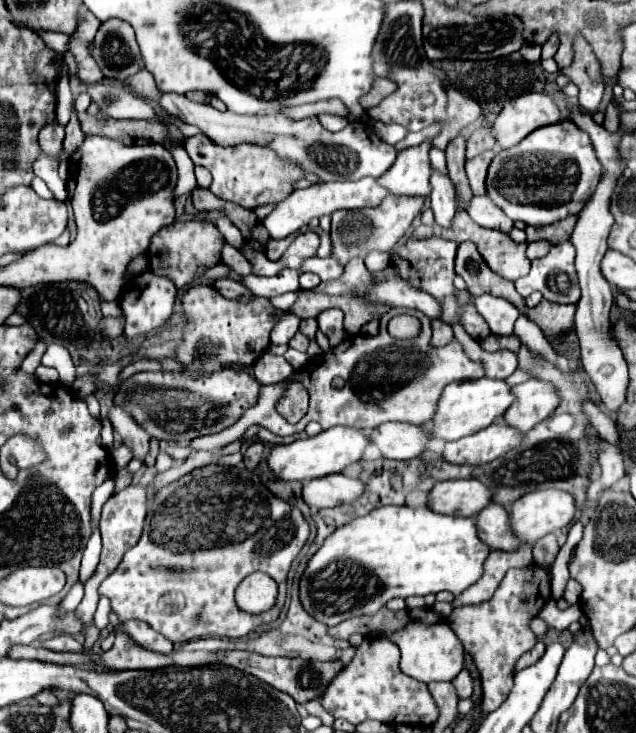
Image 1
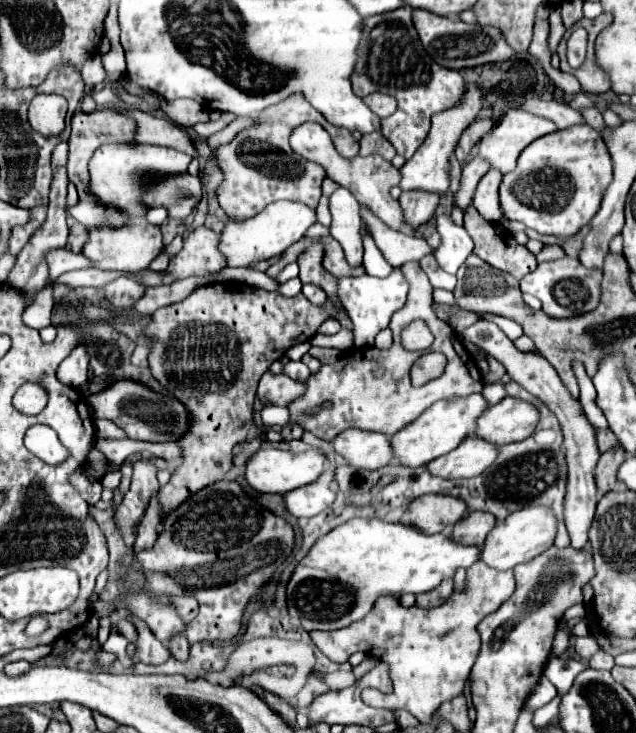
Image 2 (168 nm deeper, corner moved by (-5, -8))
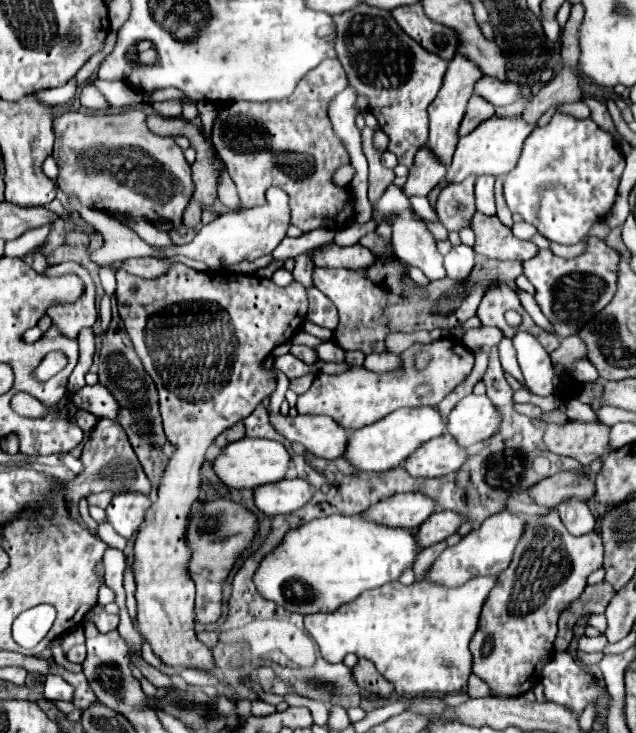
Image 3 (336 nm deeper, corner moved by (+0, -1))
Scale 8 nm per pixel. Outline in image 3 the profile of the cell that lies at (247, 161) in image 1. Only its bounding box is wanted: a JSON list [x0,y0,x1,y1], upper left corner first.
[212,58,356,232]

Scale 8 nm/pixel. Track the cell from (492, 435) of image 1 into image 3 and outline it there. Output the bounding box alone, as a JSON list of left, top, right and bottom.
[404,434,468,478]

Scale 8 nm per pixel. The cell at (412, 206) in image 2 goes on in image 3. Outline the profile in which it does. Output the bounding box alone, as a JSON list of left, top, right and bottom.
[404,144,446,196]

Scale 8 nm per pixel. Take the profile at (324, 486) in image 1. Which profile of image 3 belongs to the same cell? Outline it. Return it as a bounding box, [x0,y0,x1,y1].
[254,480,312,516]

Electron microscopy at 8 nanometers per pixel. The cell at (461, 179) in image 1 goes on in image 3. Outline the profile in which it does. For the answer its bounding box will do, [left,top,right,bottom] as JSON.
[460,96,494,136]

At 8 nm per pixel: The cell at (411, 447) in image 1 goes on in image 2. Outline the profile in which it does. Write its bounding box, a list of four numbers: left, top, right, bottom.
[335,429,395,469]

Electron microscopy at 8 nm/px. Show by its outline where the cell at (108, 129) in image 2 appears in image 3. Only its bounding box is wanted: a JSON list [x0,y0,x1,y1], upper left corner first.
[52,108,194,228]

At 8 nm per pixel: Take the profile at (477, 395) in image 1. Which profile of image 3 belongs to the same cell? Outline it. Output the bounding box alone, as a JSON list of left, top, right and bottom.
[342,406,446,472]

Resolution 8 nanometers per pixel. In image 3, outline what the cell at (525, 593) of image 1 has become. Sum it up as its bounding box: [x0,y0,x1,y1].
[470,510,602,696]

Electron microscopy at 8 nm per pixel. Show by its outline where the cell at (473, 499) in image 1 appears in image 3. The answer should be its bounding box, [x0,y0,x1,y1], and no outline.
[362,494,434,530]

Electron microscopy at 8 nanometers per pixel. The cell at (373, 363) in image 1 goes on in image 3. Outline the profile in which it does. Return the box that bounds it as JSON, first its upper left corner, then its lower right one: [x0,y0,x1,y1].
[298,338,474,430]

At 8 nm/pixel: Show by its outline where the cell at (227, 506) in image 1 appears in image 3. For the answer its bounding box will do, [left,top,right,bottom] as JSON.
[186,498,256,622]

